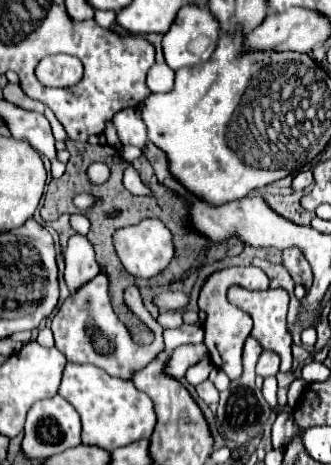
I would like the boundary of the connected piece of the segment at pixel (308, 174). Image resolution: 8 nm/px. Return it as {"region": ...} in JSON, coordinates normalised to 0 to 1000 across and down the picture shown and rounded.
{"region":[[[937,363],[906,368],[906,372],[888,381],[888,389],[882,389],[882,406],[888,406],[888,411],[912,411],[912,406],[924,406],[924,402],[937,402],[937,398],[943,398],[943,368],[937,368]]]}

